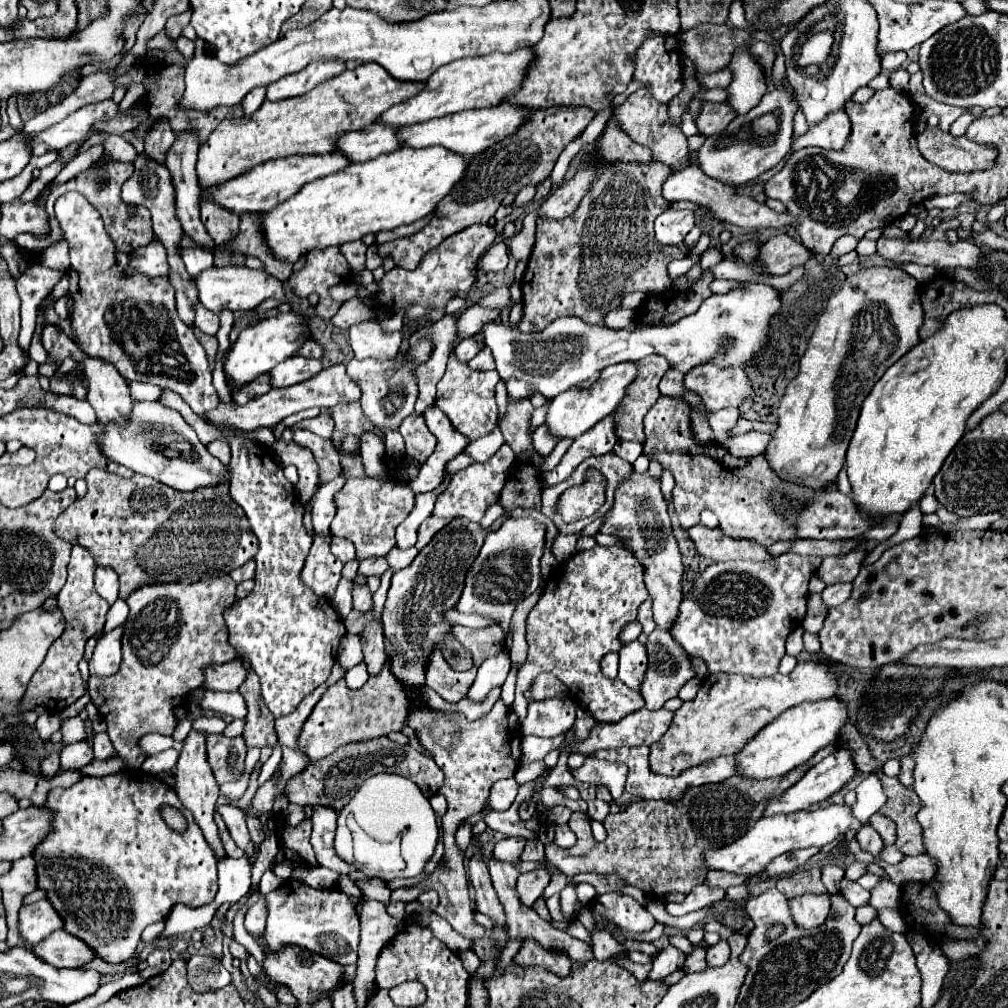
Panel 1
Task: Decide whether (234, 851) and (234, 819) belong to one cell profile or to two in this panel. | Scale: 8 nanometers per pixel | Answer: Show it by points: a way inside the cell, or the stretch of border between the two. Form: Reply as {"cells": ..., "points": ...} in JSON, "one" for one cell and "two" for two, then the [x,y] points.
{"cells":"two","points":[[222,817],[223,820],[226,822],[226,825],[228,826],[232,839],[236,842],[236,845],[238,845],[238,847],[242,849],[243,854]]}

